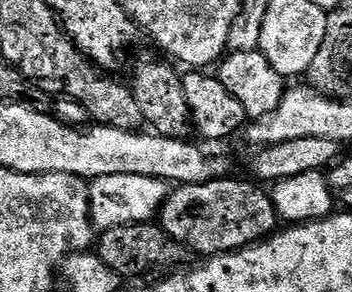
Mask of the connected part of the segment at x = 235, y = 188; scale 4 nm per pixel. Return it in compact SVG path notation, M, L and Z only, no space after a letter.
M217 178L211 182L191 186L182 184L171 189L160 211L161 233L202 254L198 256L224 254L228 250L240 250L261 242L275 229L276 214L268 201L267 191L265 194L261 185L243 178Z

